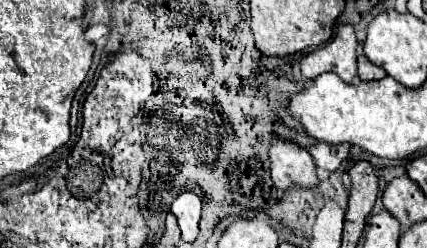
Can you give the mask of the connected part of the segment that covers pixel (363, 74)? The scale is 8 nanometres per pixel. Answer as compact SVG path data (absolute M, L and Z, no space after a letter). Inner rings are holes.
M359 57L357 59L357 65L359 65L359 79L361 81L373 81L375 79L375 65L369 63L365 57Z

